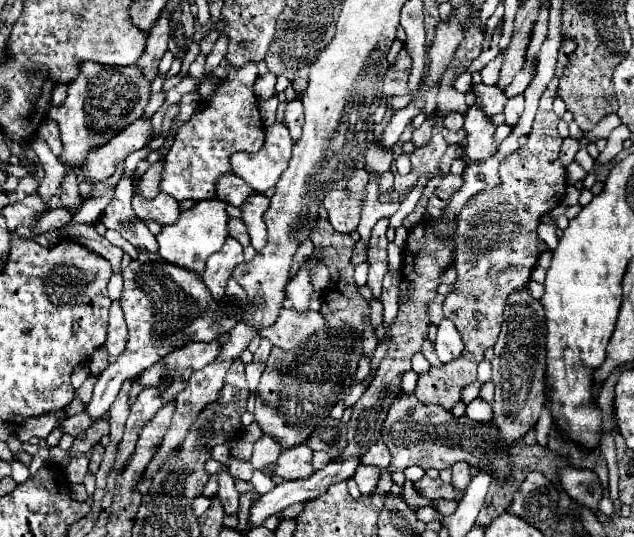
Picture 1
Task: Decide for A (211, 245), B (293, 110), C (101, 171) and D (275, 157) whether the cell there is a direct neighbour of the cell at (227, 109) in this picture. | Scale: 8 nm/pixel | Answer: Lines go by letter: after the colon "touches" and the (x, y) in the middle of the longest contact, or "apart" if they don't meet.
A: touches (206, 198)
B: apart
C: apart
D: touches (247, 151)

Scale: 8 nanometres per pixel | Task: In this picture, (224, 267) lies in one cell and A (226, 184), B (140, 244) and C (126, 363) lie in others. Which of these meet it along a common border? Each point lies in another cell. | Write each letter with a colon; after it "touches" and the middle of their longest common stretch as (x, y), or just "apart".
A: apart
B: apart
C: touches (210, 293)

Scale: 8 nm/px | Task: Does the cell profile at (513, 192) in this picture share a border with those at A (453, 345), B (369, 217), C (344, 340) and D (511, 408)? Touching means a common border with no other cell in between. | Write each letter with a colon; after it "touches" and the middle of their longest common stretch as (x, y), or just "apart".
A: touches (461, 339)
B: apart
C: apart
D: touches (502, 316)

